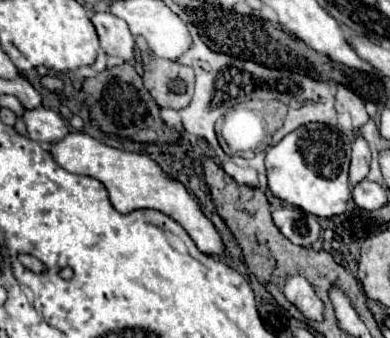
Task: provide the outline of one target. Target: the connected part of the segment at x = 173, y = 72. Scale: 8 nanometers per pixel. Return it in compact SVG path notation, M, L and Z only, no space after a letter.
M136 37L136 45L144 65L144 87L150 91L160 107L182 109L190 103L194 91L194 71L170 59L156 57L142 37Z

